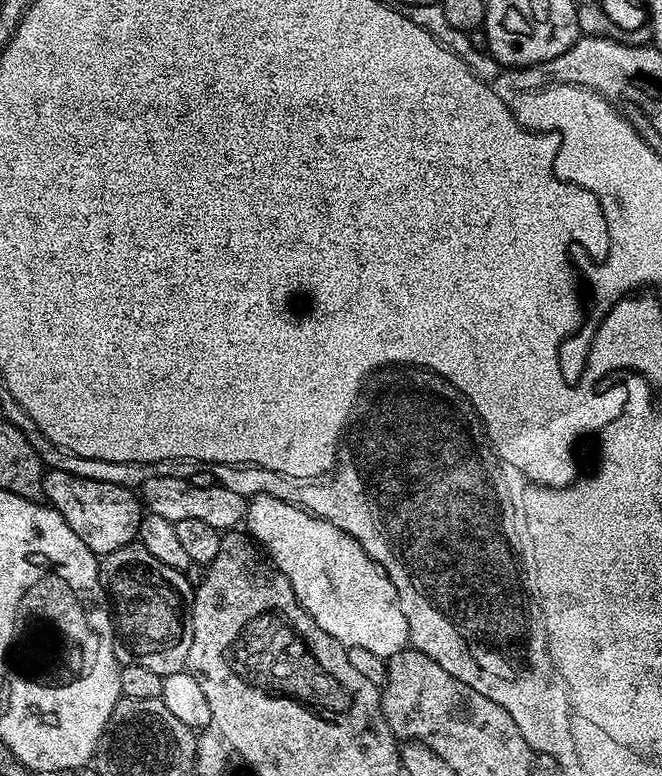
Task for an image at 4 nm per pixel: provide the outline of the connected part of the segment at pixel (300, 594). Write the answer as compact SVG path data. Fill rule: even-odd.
M258 494L248 500L247 524L247 535L263 549L267 559L288 579L296 601L307 610L310 618L314 618L314 622L318 622L318 626L322 626L322 630L326 630L326 634L330 634L330 638L334 638L347 649L370 650L370 654L385 658L394 657L409 647L406 614L402 614L394 582L390 582L386 570L382 570L378 562L371 560L353 536L346 535L338 530L338 526L307 512L300 505L274 498L270 494Z

